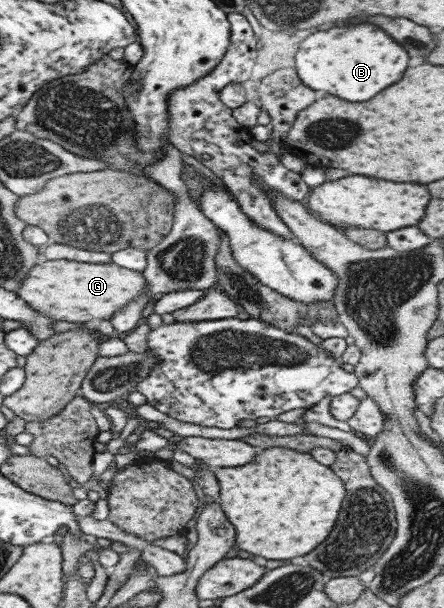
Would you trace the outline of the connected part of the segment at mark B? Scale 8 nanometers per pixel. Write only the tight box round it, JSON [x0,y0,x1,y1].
[296,23,408,101]

